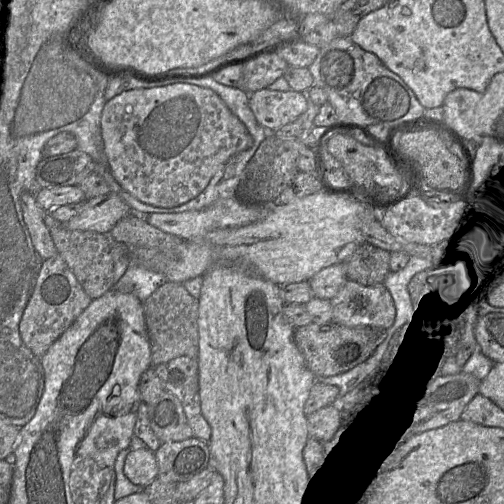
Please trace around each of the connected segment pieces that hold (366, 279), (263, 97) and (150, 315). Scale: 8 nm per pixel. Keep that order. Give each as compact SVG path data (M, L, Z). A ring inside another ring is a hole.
M366 241L366 242L360 243L358 248L355 250L353 255L347 260L347 262L341 262L341 263L346 263L347 279L355 281L365 286L373 286L377 284L382 284L387 274L390 272L390 267L389 267L390 254L391 252L383 250L379 247L376 247Z
M263 88L249 93L249 107L258 123L273 131L299 118L307 110L302 92Z
M166 282L157 288L142 305L150 344L151 367L181 356L197 359L199 352L198 300L192 297L181 283Z

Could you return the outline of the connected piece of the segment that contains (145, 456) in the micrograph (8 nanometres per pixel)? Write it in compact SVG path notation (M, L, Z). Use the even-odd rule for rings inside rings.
M149 448L131 450L127 454L124 474L133 484L145 487L157 477L157 473L155 454Z

